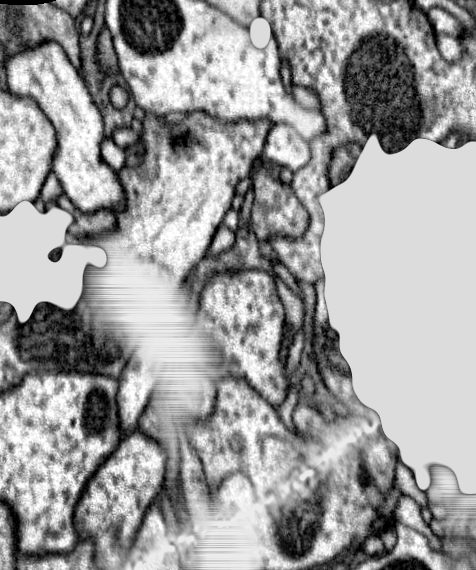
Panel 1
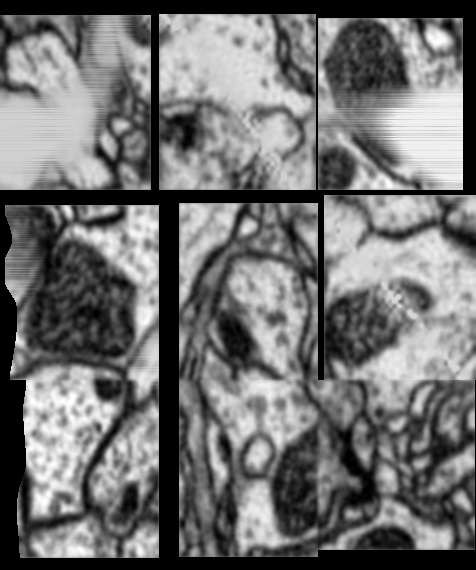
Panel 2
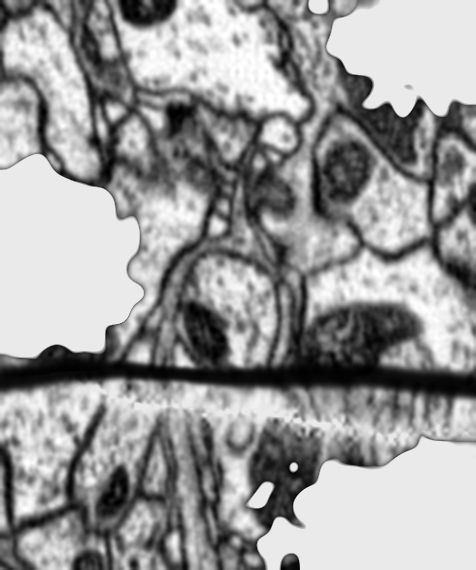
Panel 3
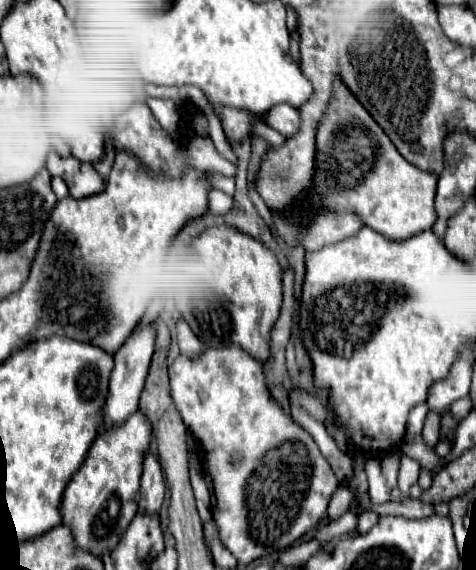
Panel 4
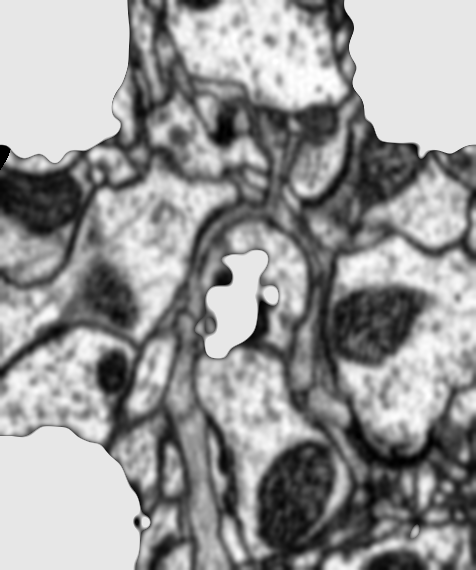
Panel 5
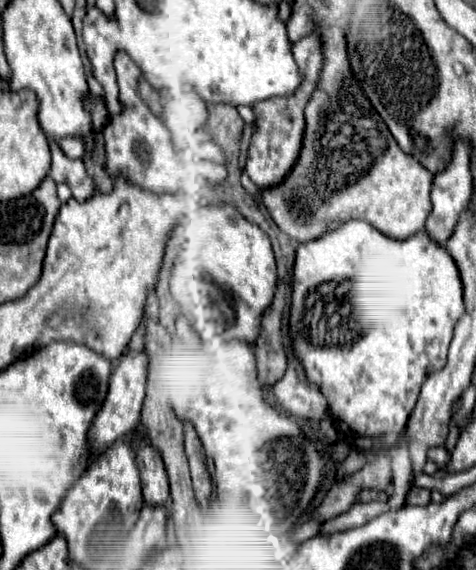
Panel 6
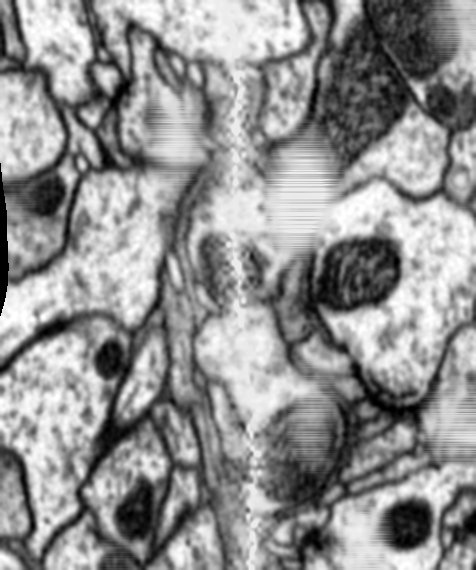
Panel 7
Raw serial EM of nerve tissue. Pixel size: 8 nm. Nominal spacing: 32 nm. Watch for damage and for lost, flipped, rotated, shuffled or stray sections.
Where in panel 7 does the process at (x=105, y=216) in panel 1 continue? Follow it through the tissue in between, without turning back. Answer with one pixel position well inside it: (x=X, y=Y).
(x=81, y=142)

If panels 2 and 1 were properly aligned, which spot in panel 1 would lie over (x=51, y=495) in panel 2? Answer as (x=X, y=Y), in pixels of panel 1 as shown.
(x=37, y=533)

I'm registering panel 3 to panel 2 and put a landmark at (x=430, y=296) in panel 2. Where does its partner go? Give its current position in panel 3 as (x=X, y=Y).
(x=425, y=323)

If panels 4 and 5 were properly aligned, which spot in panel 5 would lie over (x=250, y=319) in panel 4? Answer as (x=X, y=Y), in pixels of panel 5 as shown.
(x=279, y=319)

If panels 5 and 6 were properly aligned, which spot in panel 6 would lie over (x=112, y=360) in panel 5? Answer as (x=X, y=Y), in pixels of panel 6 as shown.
(x=88, y=377)

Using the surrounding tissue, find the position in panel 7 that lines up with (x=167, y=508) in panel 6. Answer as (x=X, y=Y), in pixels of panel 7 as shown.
(x=197, y=477)

